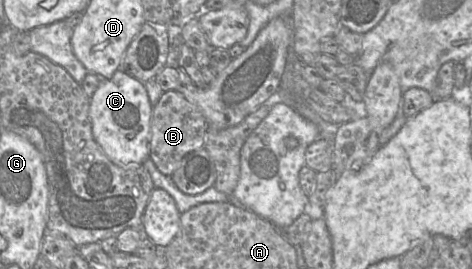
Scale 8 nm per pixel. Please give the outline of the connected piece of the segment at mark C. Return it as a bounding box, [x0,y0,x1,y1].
[89,69,152,165]

